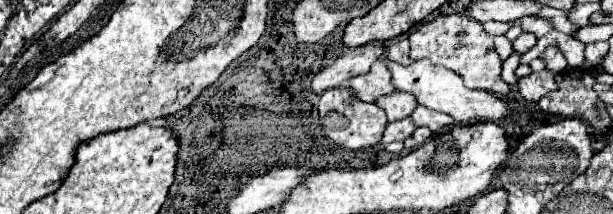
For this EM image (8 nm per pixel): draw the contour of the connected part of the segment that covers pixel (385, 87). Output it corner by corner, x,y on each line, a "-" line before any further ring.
377,60
367,74
351,78
347,86
353,98
361,102
375,102
377,96
383,96
395,90
391,84
391,72
387,70
387,66
381,60

